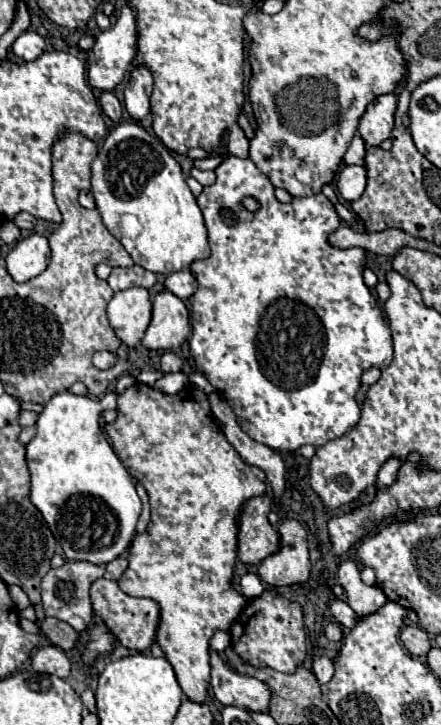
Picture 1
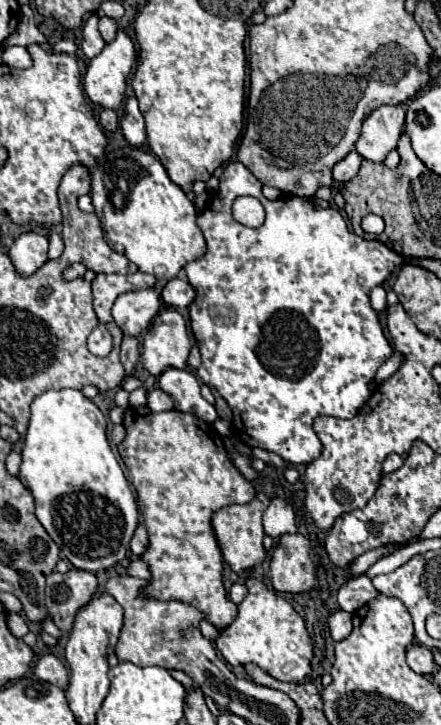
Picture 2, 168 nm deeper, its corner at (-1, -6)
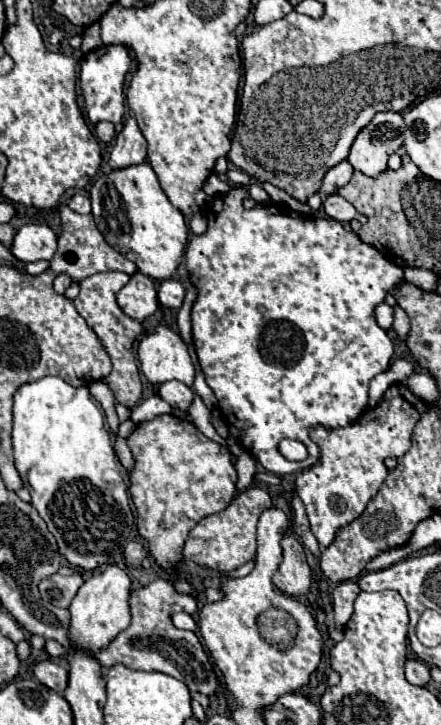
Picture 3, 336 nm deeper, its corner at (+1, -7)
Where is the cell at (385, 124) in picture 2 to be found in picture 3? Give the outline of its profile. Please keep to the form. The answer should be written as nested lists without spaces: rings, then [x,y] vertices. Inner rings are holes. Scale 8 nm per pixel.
[[[379,112],[355,138],[351,152],[347,156],[347,162],[353,166],[353,170],[365,174],[365,176],[379,176],[383,170],[387,170],[387,158],[397,152],[403,144],[403,132],[405,132],[405,122],[401,114],[397,112]]]

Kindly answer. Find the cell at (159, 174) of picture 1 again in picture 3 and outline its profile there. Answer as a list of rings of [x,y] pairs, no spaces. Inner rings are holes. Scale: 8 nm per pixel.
[[[147,162],[121,170],[103,170],[95,176],[89,188],[89,198],[97,228],[111,248],[135,262],[145,276],[155,280],[167,280],[173,276],[185,256],[187,224],[183,214],[171,206]]]

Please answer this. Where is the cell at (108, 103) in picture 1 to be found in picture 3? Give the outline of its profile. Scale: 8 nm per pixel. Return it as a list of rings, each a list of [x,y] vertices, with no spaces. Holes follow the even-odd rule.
[[[99,122],[95,126],[95,136],[101,142],[111,142],[111,138],[115,136],[115,126],[113,124],[107,124],[107,122]]]

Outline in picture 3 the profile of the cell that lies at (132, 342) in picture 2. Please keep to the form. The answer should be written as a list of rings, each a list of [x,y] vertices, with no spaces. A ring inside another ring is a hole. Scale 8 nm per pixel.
[[[123,272],[93,274],[81,282],[81,290],[73,300],[73,304],[79,316],[85,318],[85,322],[93,328],[93,332],[97,334],[99,342],[103,344],[105,352],[111,358],[112,371],[103,382],[113,390],[117,402],[121,402],[127,408],[133,408],[141,400],[141,377],[136,355],[133,352],[133,342],[143,332],[143,326],[139,326],[137,320],[125,316],[117,304],[117,292],[123,288],[125,280],[129,280],[129,276]]]

